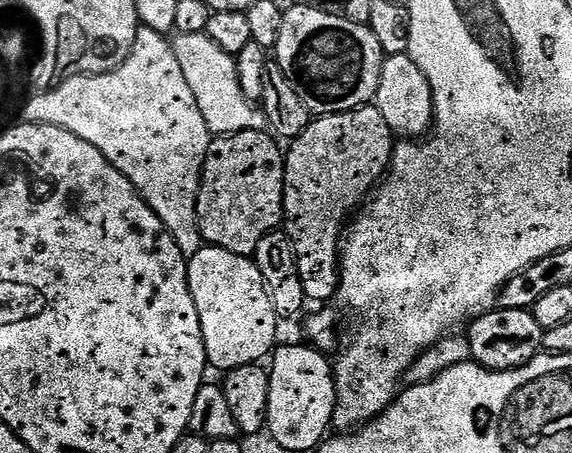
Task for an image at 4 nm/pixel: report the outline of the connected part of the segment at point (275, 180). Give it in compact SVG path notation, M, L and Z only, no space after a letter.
M248 128L245 132L229 132L227 136L212 139L200 175L200 193L196 203L196 222L205 245L230 250L230 254L255 257L258 242L262 242L268 232L277 231L283 225L285 153L282 148L280 152L279 146L267 131L255 128Z

